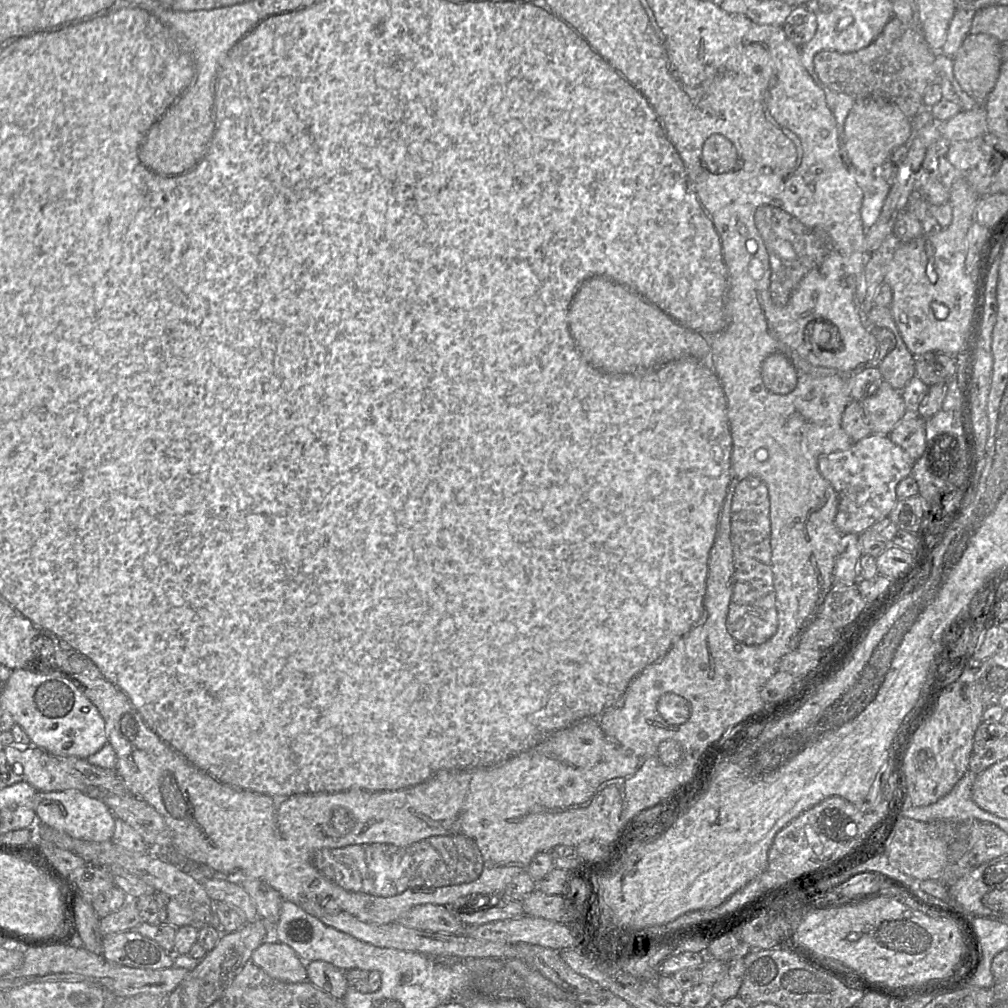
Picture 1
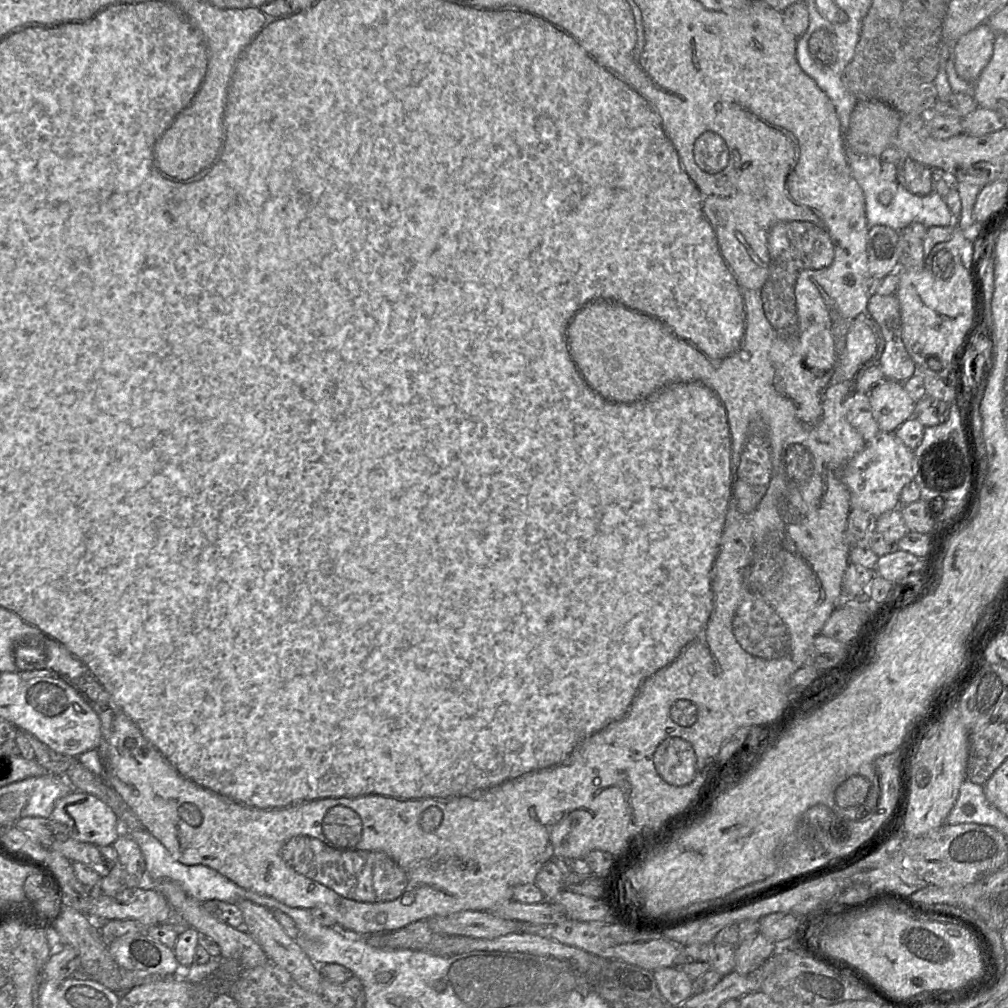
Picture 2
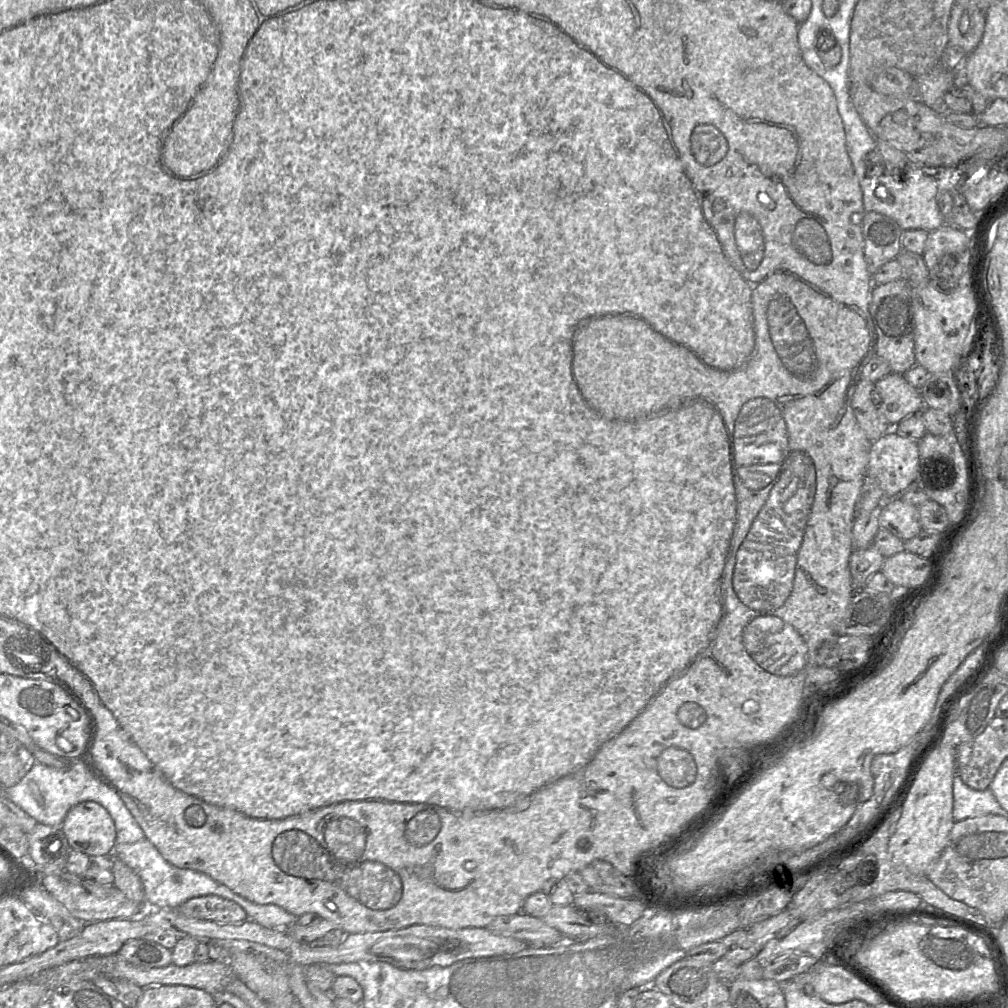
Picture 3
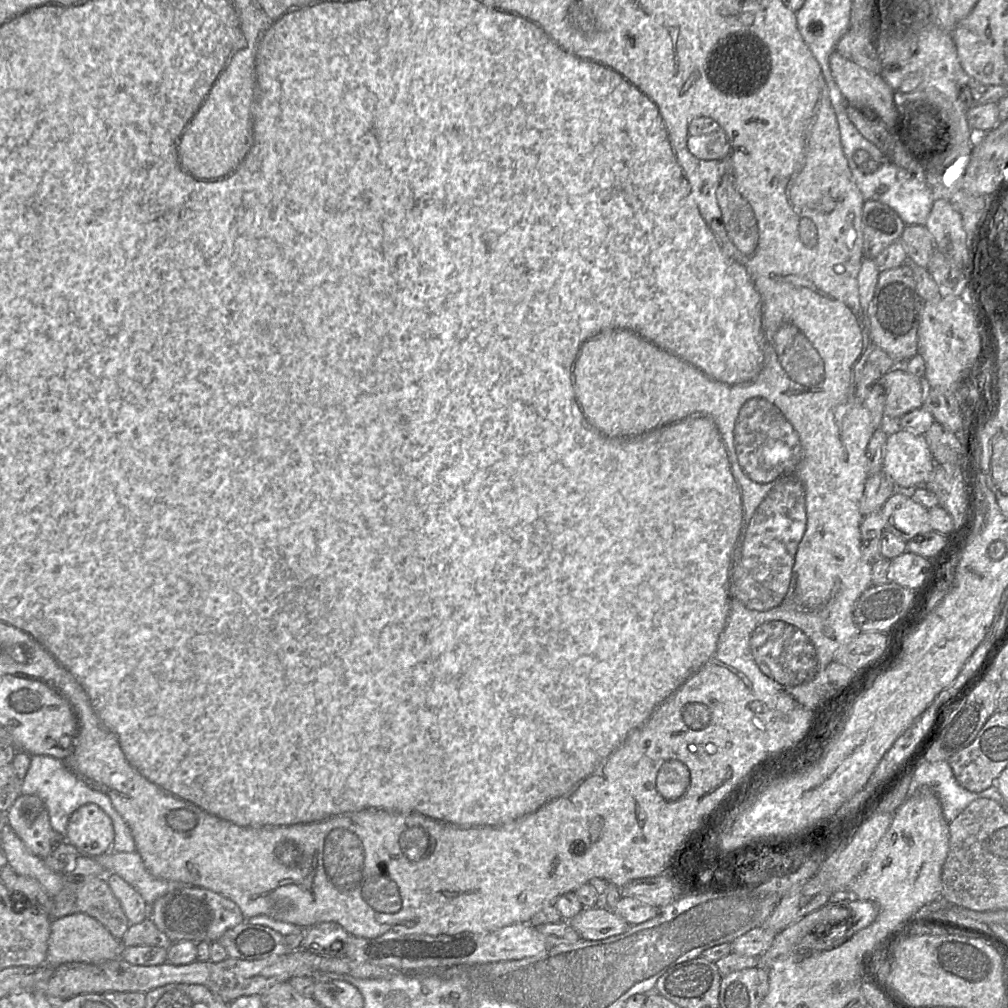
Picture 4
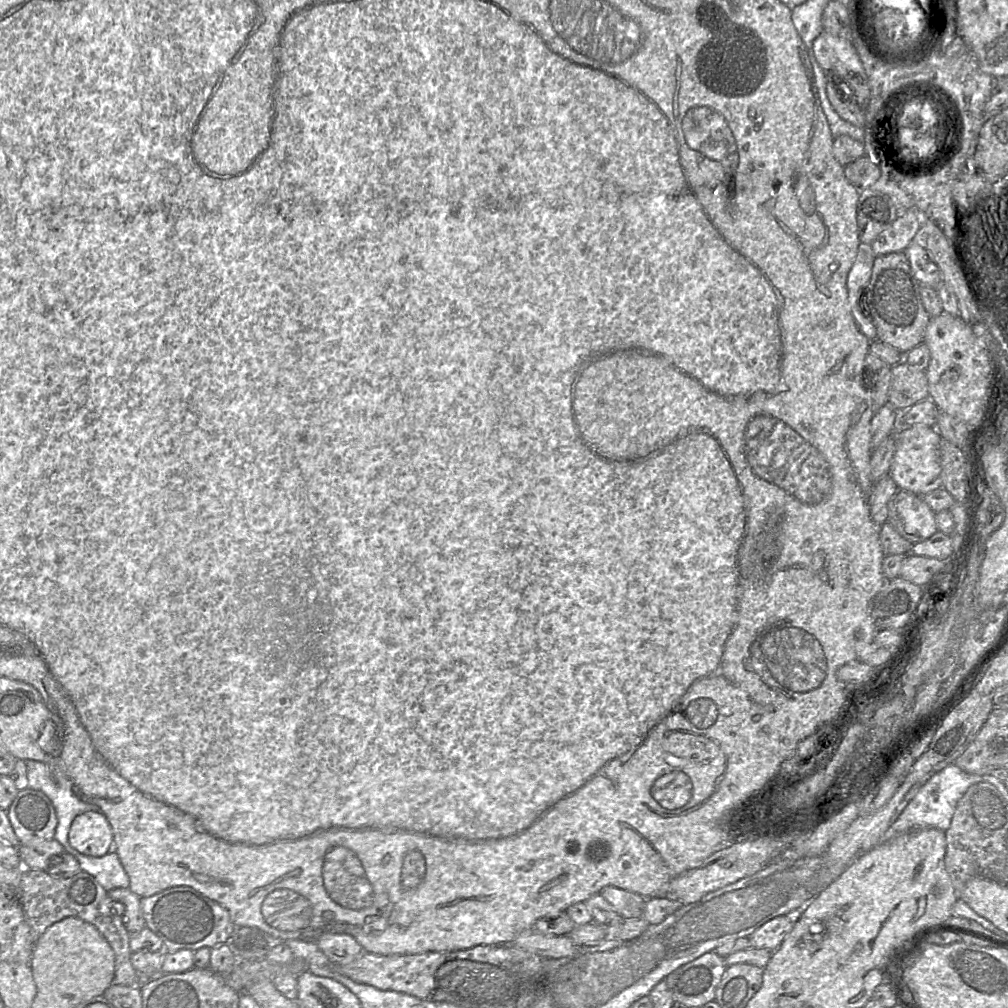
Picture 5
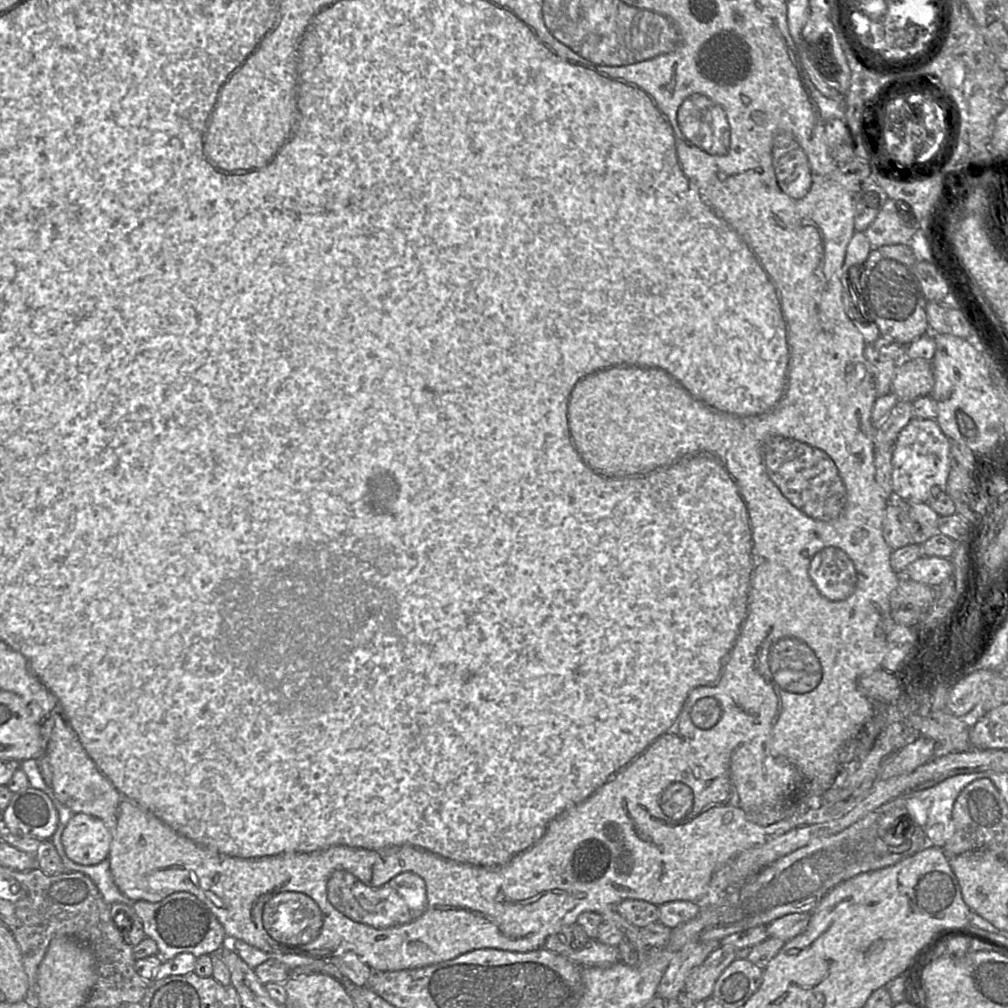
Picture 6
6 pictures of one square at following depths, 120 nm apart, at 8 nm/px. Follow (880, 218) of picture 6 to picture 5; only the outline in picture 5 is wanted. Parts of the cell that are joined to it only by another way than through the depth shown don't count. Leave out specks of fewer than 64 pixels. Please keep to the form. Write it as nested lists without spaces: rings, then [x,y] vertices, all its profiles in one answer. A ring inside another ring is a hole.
[[[916,209],[901,212],[871,243],[874,254],[878,256],[904,251],[912,242],[921,224],[922,216]]]

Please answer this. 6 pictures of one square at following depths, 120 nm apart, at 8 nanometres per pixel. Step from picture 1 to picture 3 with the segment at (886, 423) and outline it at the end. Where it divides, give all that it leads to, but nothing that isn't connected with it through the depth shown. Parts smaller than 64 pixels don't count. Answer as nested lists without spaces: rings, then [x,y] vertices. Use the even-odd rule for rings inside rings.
[[[890,373],[875,382],[875,388],[881,397],[879,409],[880,414],[890,426],[896,426],[908,416],[921,413],[924,409],[924,402],[920,390],[913,387],[903,374]]]

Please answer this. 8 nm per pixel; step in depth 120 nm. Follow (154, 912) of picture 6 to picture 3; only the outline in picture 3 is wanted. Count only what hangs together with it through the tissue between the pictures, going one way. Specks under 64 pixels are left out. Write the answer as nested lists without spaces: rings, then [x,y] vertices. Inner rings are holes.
[[[216,895],[190,898],[177,909],[187,918],[218,923],[243,923],[248,920],[246,912],[240,905]]]

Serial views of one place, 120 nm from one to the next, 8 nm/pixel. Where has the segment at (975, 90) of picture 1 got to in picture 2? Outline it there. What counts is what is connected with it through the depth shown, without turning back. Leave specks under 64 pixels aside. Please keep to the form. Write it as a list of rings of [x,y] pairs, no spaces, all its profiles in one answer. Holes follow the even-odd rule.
[[[982,23],[953,43],[954,66],[960,78],[972,84],[976,82],[991,59],[995,36]]]

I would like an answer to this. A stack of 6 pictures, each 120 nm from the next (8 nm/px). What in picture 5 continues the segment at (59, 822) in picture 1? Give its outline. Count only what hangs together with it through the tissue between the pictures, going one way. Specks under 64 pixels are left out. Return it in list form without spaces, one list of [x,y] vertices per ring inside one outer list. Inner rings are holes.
[[[84,811],[77,815],[68,833],[69,844],[79,853],[101,857],[112,849],[112,829],[101,811]]]

